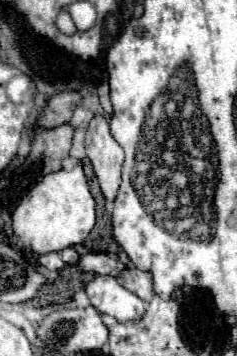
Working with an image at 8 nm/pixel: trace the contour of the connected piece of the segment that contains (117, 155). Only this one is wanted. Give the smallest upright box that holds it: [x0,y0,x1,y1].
[85,116,123,202]

